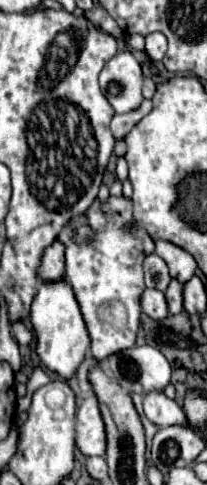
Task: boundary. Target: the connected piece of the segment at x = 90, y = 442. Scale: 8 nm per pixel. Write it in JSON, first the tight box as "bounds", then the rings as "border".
{"bounds":[75,394,107,456],"border":[[[95,394],[85,398],[83,404],[79,406],[75,430],[77,430],[75,444],[85,456],[105,456],[107,434]]]}

